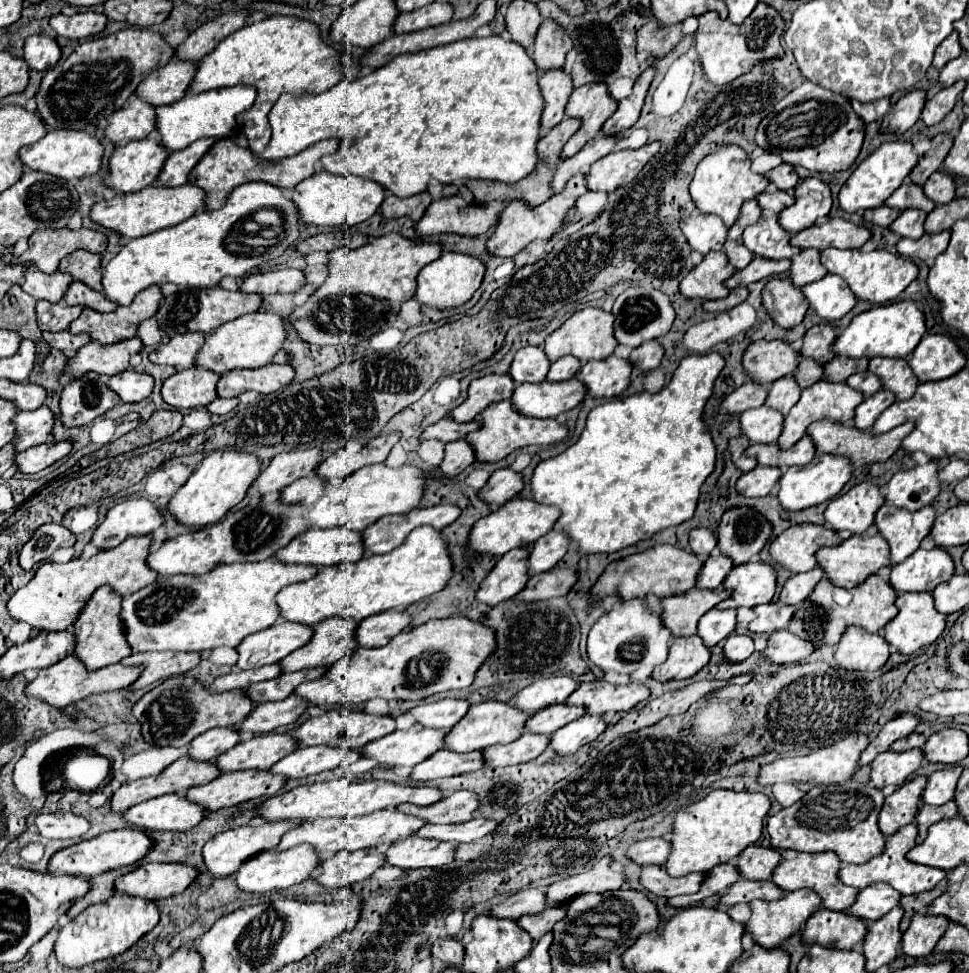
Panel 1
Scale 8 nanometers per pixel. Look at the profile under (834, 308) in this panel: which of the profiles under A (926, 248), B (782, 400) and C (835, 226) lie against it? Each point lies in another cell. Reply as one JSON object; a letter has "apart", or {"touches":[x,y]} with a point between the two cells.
{"A":"apart","B":"apart","C":"apart"}

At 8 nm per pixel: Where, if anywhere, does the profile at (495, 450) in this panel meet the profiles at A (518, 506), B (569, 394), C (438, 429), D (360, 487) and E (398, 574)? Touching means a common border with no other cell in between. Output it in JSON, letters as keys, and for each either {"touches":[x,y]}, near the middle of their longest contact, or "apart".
{"A":"apart","B":{"touches":[525,415]},"C":{"touches":[475,429]},"D":"apart","E":"apart"}

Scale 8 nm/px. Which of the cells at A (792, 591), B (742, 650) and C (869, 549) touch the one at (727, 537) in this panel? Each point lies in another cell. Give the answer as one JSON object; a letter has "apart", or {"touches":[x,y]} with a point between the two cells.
{"A":"apart","B":"apart","C":"apart"}

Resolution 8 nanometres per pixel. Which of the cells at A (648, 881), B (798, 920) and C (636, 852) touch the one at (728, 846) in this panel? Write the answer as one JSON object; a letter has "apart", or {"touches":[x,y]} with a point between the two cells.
{"A":{"touches":[682,875]},"B":"apart","C":{"touches":[670,852]}}

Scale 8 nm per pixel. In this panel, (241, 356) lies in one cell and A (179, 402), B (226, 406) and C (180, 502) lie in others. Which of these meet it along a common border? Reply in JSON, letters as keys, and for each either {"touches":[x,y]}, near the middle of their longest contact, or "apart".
{"A":{"touches":[208,369]},"B":"apart","C":"apart"}

